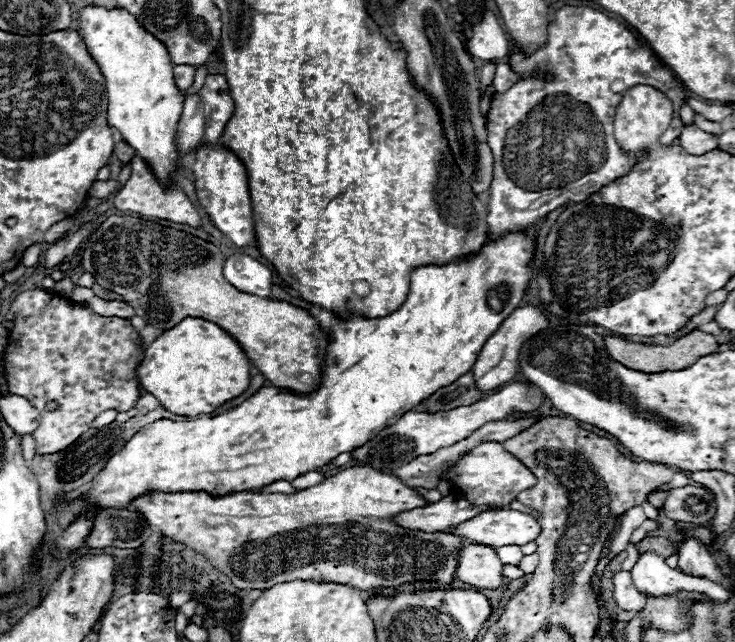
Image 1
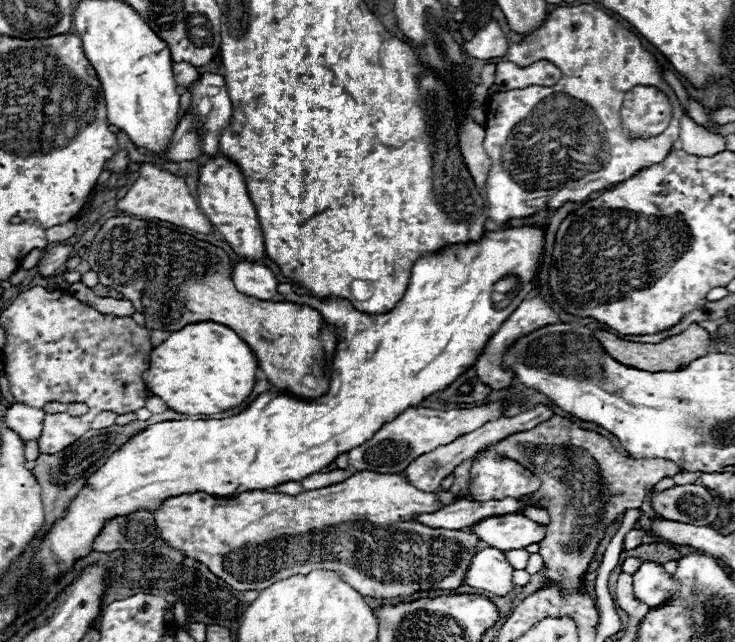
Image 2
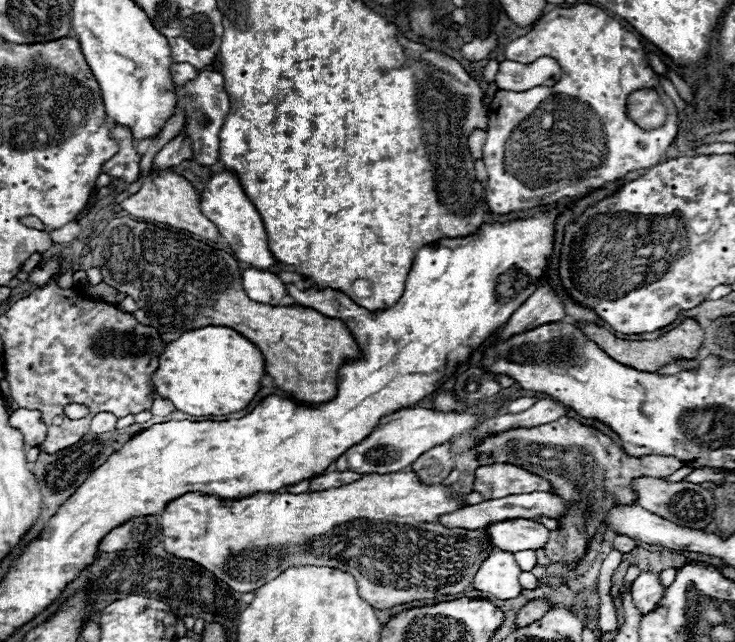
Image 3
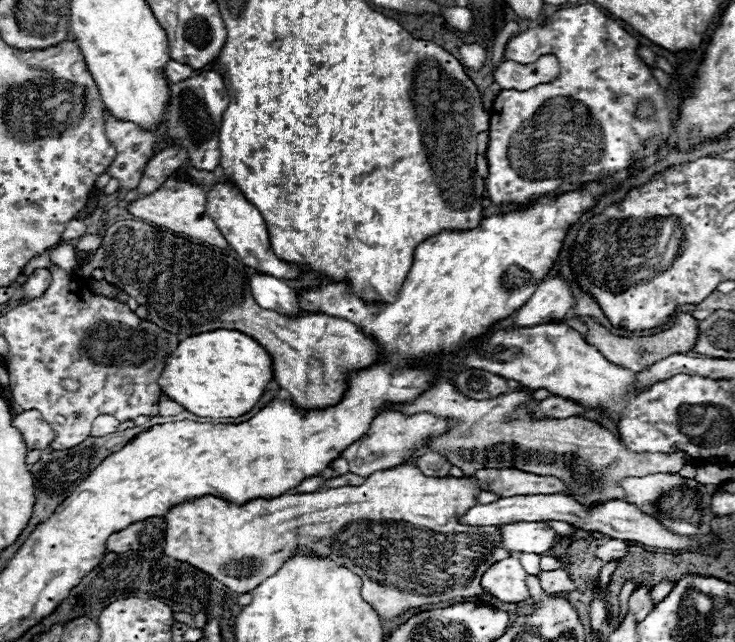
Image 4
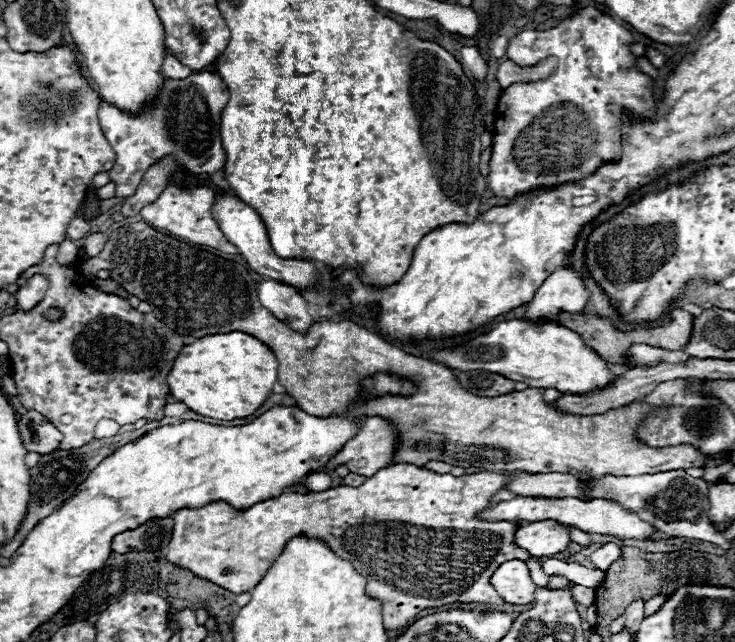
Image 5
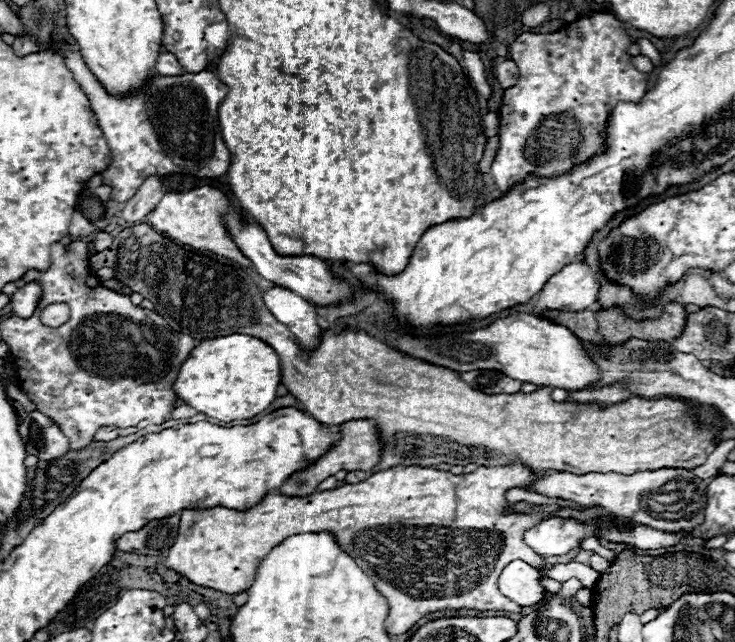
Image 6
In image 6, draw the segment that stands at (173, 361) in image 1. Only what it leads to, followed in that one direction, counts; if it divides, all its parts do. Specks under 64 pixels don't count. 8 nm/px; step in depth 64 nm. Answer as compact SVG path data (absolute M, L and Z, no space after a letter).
M230 334L200 342L182 364L172 388L180 400L198 412L232 422L248 420L264 412L276 398L280 378L280 358L272 346L254 336Z

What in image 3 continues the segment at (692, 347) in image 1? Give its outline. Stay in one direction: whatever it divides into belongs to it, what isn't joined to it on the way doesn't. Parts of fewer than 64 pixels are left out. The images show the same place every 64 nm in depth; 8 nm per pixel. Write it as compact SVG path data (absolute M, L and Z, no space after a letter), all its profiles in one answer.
M684 318L674 330L666 332L664 336L656 338L656 340L622 340L622 338L616 338L612 332L608 332L606 328L602 326L596 326L592 322L576 322L574 324L576 328L580 328L588 340L596 342L612 360L624 364L624 366L630 366L630 368L636 368L640 372L656 372L658 368L662 368L666 362L670 362L672 358L694 358L694 354L700 350L702 346L702 340L704 340L704 330L702 326L692 320L692 318Z

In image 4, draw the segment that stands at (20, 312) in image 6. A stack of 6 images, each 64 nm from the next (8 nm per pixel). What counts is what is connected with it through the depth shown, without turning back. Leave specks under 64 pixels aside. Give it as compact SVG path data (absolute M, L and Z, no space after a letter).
M36 270L34 274L28 276L28 280L24 284L24 300L32 300L32 298L42 296L48 286L50 286L50 272L48 270Z

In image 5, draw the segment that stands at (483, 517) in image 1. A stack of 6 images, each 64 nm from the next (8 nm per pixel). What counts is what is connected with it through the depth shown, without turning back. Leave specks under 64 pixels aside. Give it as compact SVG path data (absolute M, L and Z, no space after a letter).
M556 520L530 522L516 532L516 544L520 548L526 548L536 558L564 552L570 542L572 540L570 540L568 526Z

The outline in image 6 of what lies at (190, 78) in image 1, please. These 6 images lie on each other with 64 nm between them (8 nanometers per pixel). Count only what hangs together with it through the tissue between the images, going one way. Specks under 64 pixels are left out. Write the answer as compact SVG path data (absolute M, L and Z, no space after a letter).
M160 52L158 54L156 70L158 70L158 74L164 74L164 76L182 76L182 74L186 74L186 70L180 66L178 58L170 52Z

